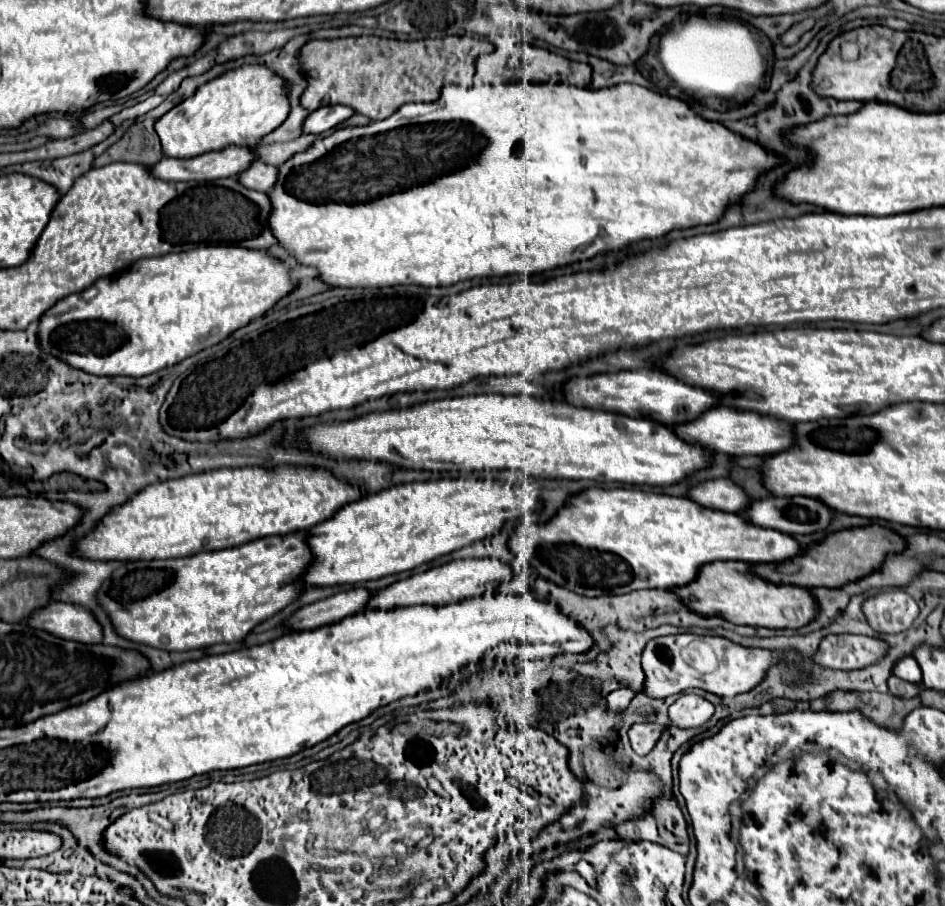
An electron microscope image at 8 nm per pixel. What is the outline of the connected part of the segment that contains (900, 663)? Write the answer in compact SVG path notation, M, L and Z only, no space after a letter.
M906 655L904 659L898 659L892 667L894 675L900 677L900 679L906 679L906 681L912 681L912 683L920 683L922 681L922 675L920 675L920 667L916 663L914 657Z

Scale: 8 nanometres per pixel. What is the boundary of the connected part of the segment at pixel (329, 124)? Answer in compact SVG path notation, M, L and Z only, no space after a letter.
M332 105L332 107L320 107L318 111L310 113L304 121L304 133L324 133L328 129L334 129L342 121L350 119L356 111L346 105Z

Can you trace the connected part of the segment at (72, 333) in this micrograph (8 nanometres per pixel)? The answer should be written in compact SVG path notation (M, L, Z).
M196 247L192 251L168 253L156 259L140 259L128 271L98 279L92 287L68 295L48 309L40 319L40 345L72 367L92 375L142 377L164 367L178 365L186 357L224 341L236 329L242 329L252 319L262 317L296 287L298 283L292 281L290 269L282 259L266 251L252 251L244 247Z

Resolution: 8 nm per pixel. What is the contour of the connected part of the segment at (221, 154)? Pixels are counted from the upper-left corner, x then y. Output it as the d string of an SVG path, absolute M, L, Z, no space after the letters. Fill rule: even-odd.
M226 147L192 159L164 157L152 167L152 173L164 181L214 181L246 171L256 159L252 147Z

